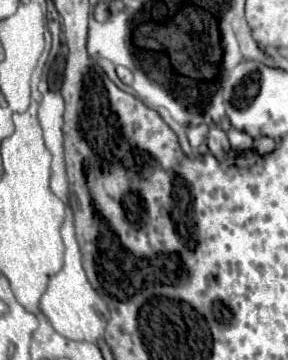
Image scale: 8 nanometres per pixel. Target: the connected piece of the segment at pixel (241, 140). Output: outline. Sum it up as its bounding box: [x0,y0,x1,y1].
[226,123,253,151]

